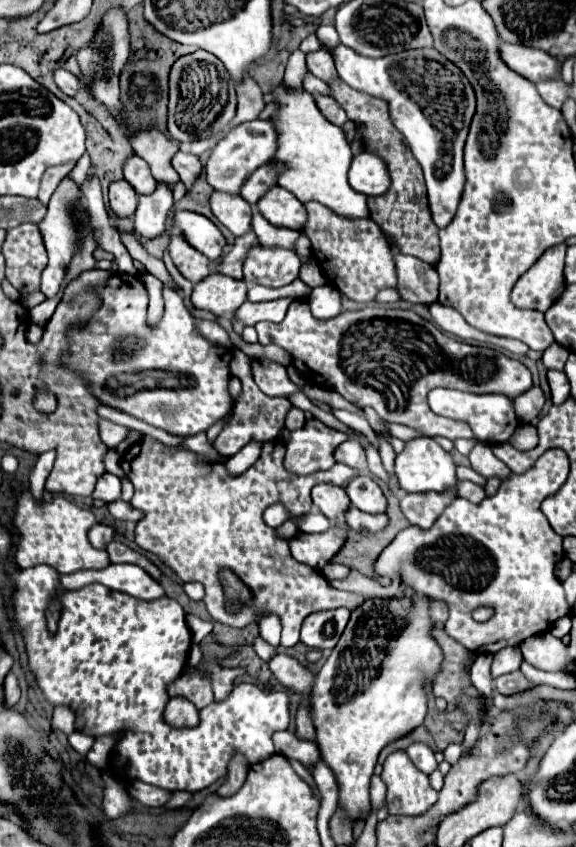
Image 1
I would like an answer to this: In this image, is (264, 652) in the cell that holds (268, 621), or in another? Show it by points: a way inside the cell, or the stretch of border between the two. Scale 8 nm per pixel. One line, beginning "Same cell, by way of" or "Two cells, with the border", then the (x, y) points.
Two cells, with the border (260, 637), (278, 649)

